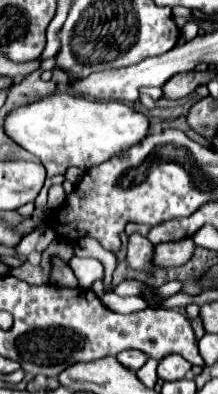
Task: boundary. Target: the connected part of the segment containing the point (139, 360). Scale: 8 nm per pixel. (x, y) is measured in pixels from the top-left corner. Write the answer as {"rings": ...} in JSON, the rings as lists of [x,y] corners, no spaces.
{"rings":[[[124,350],[116,358],[120,360],[120,364],[124,364],[130,370],[138,370],[148,360],[148,356],[144,356],[144,352],[136,352],[136,350]]]}

